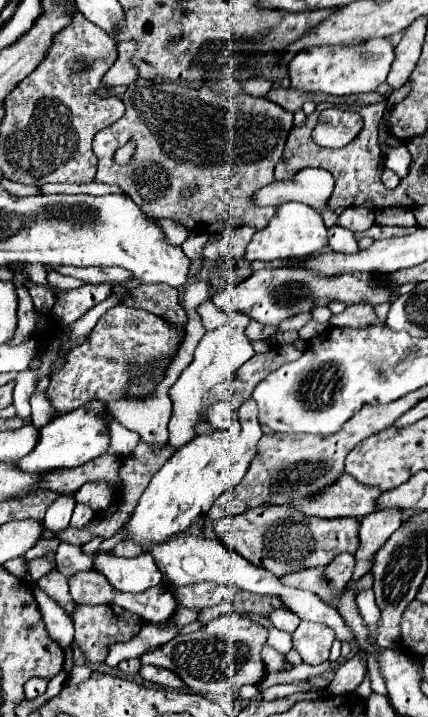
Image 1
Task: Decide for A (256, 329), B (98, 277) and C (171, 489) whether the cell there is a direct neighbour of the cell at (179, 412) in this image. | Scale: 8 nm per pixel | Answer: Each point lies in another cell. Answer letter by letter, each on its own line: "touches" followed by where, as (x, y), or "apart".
A: touches (245, 332)
B: apart
C: touches (187, 442)

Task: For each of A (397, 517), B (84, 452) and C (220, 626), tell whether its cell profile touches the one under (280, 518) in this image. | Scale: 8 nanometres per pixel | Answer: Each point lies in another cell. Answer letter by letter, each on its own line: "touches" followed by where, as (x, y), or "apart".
A: touches (358, 537)
B: apart
C: apart

